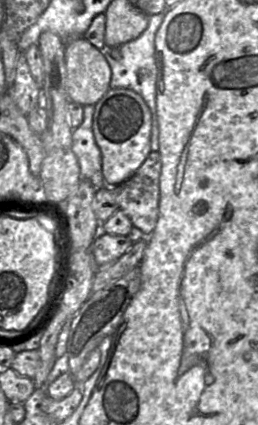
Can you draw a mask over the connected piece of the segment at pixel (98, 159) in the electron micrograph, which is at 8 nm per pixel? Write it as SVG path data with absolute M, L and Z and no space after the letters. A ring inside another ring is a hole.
M84 105L82 123L72 132L72 151L77 157L81 180L89 181L99 190L105 186L102 157L93 134L92 124L95 105Z

